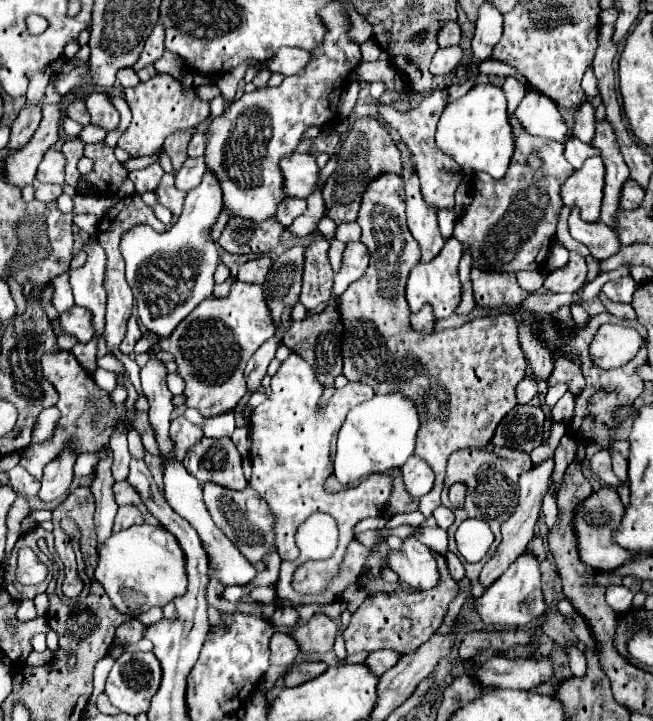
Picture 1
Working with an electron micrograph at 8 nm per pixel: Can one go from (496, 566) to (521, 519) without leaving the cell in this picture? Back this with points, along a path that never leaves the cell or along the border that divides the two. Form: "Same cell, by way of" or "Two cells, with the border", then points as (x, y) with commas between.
Same cell, by way of (511, 544)

